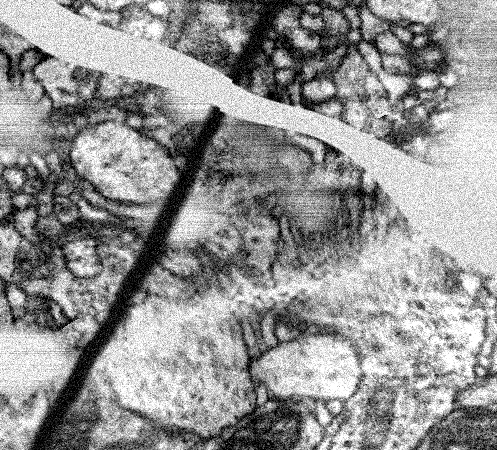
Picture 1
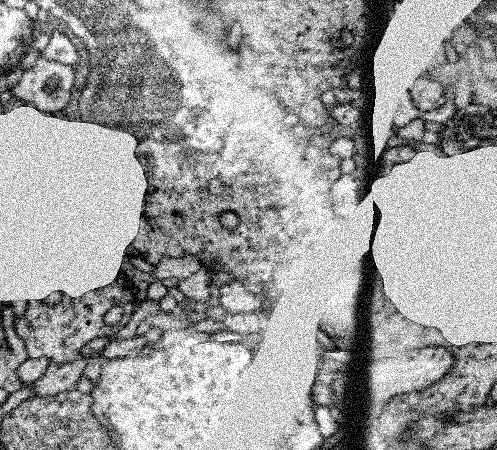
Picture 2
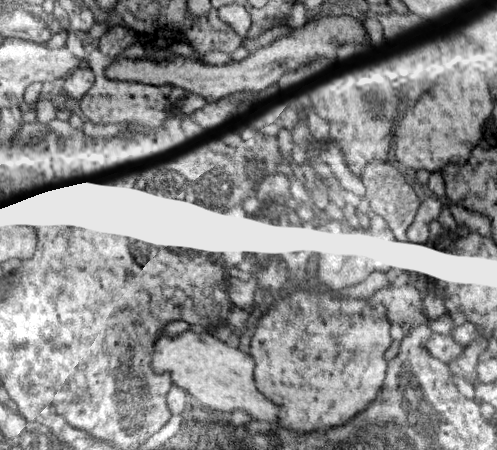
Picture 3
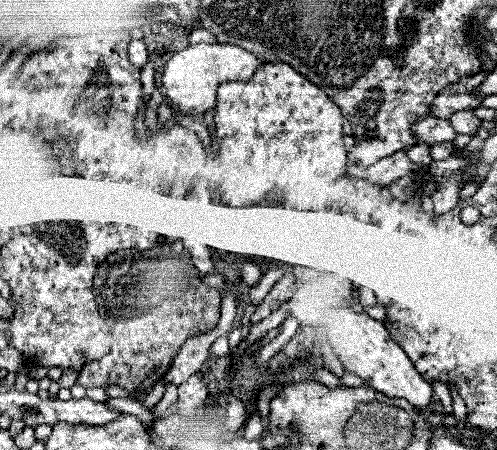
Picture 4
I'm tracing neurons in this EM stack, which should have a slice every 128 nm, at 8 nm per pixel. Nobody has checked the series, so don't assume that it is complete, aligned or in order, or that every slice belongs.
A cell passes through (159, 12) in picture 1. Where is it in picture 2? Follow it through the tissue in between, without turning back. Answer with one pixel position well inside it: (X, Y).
(47, 84)

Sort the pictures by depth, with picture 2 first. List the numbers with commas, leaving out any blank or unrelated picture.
2, 1, 3, 4

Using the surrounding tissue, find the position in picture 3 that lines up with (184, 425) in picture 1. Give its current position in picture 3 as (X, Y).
(327, 445)

